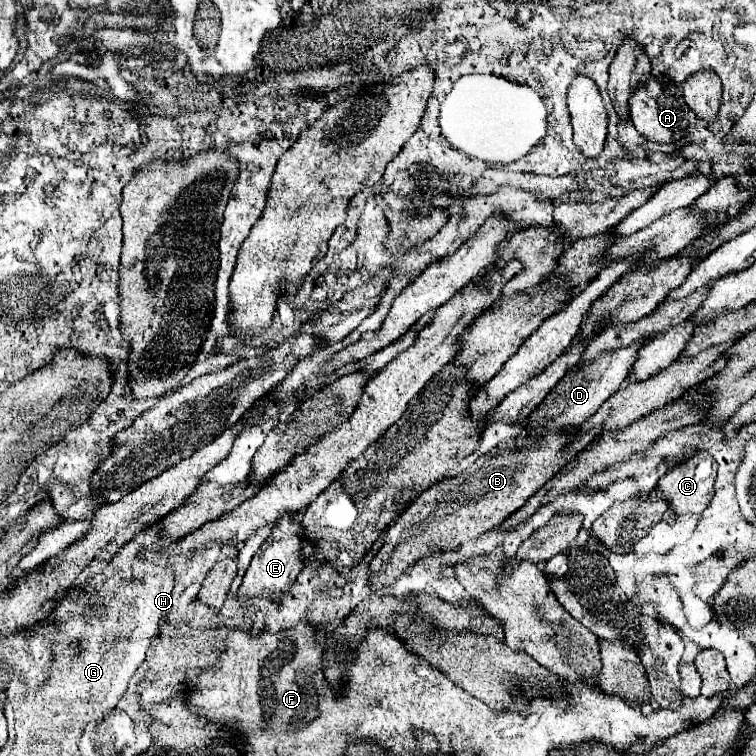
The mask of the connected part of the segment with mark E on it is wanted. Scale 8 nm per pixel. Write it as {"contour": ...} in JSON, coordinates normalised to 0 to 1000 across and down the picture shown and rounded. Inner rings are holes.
{"contour":[[[381,680],[360,698],[357,712],[336,733],[331,751],[323,759],[323,770],[312,786],[312,794],[325,799],[336,791],[354,788],[362,799],[368,799],[370,791],[376,791],[376,786],[381,786],[381,780],[386,778],[394,757],[402,751],[397,741],[397,720],[399,720],[399,696],[389,690],[386,680]]]}

